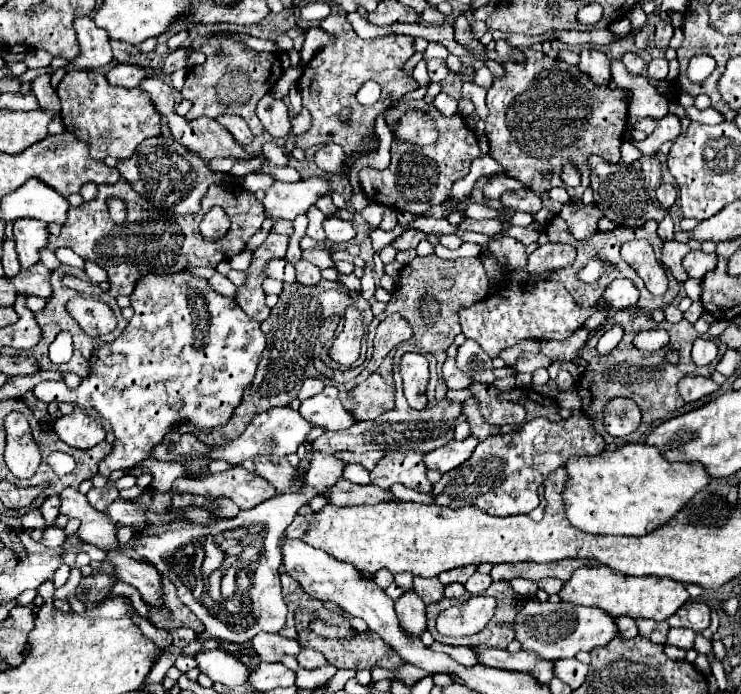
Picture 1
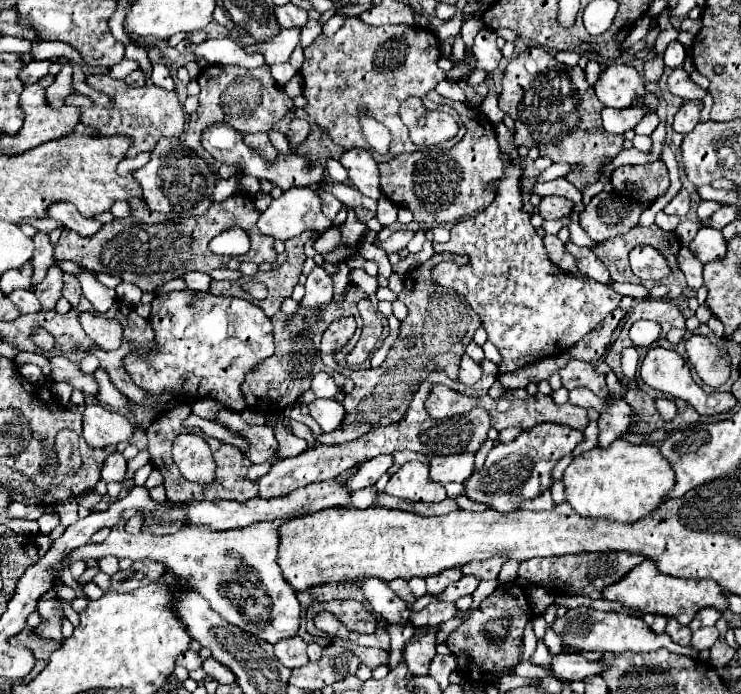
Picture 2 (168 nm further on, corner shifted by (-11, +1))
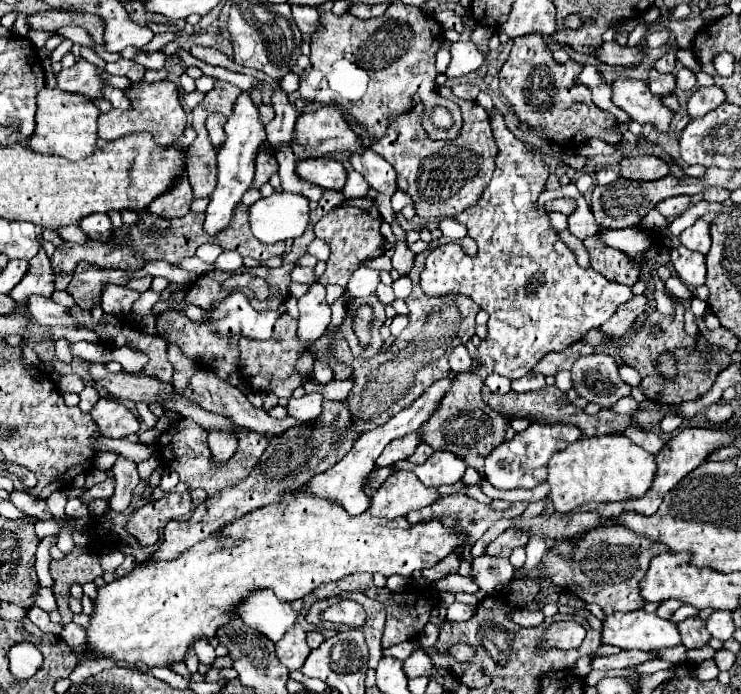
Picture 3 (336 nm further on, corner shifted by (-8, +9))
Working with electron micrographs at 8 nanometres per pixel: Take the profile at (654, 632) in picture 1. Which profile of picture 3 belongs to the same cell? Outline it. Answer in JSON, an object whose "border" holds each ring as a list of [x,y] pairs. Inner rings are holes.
{"border":[[[690,617],[682,623],[678,623],[680,635],[682,635],[682,643],[686,649],[696,649],[696,647],[704,647],[702,643],[708,645],[710,641],[710,633],[706,629],[706,621],[702,621],[700,617]]]}

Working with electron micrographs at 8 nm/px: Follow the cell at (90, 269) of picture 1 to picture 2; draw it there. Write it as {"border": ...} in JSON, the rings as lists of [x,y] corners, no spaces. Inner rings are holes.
{"border":[[[122,281],[116,288],[118,300],[128,303],[127,305],[137,306],[140,303],[143,292],[132,283]]]}

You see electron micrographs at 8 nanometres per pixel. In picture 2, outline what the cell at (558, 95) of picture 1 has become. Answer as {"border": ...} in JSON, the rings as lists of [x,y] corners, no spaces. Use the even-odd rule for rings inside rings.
{"border":[[[543,47],[525,49],[505,69],[499,109],[515,121],[515,147],[535,147],[541,157],[553,163],[585,165],[585,169],[571,169],[565,175],[579,191],[597,183],[601,167],[623,151],[623,135],[607,133],[601,127],[603,107],[587,83],[583,69],[579,65],[569,67],[557,63]]]}

